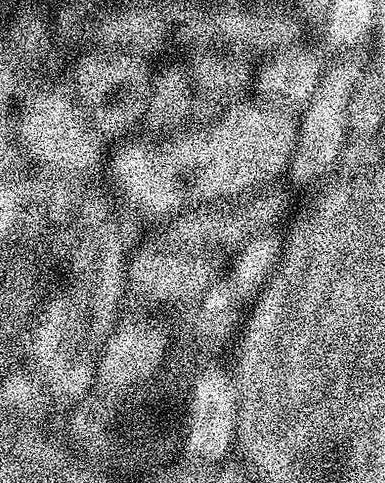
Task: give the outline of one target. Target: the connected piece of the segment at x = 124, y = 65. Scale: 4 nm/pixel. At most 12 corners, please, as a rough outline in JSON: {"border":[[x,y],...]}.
{"border":[[122,49],[74,63],[73,94],[98,135],[146,118],[151,64]]}

